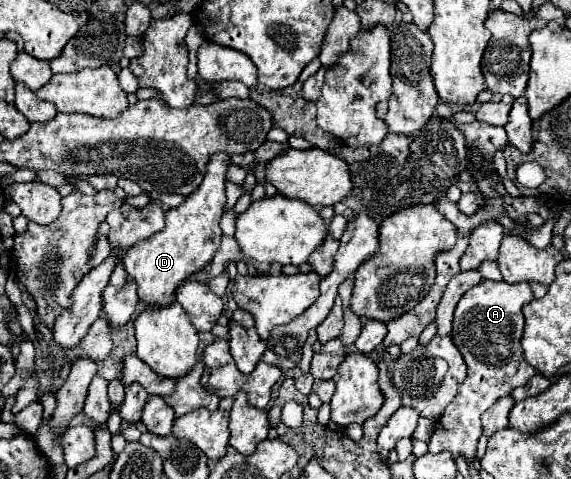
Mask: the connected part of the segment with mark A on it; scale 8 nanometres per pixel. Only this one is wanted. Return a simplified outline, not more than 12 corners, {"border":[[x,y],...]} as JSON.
{"border":[[483,281],[455,309],[469,371],[429,453],[473,463],[481,415],[537,371],[529,283]]}

